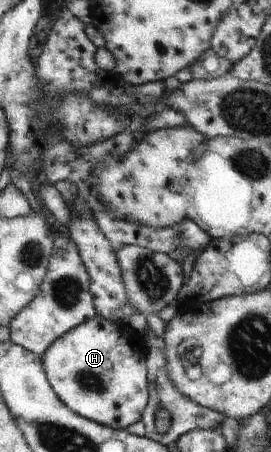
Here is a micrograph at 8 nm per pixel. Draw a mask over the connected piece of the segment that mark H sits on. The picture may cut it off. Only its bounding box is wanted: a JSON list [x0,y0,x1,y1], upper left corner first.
[41,315,149,431]

